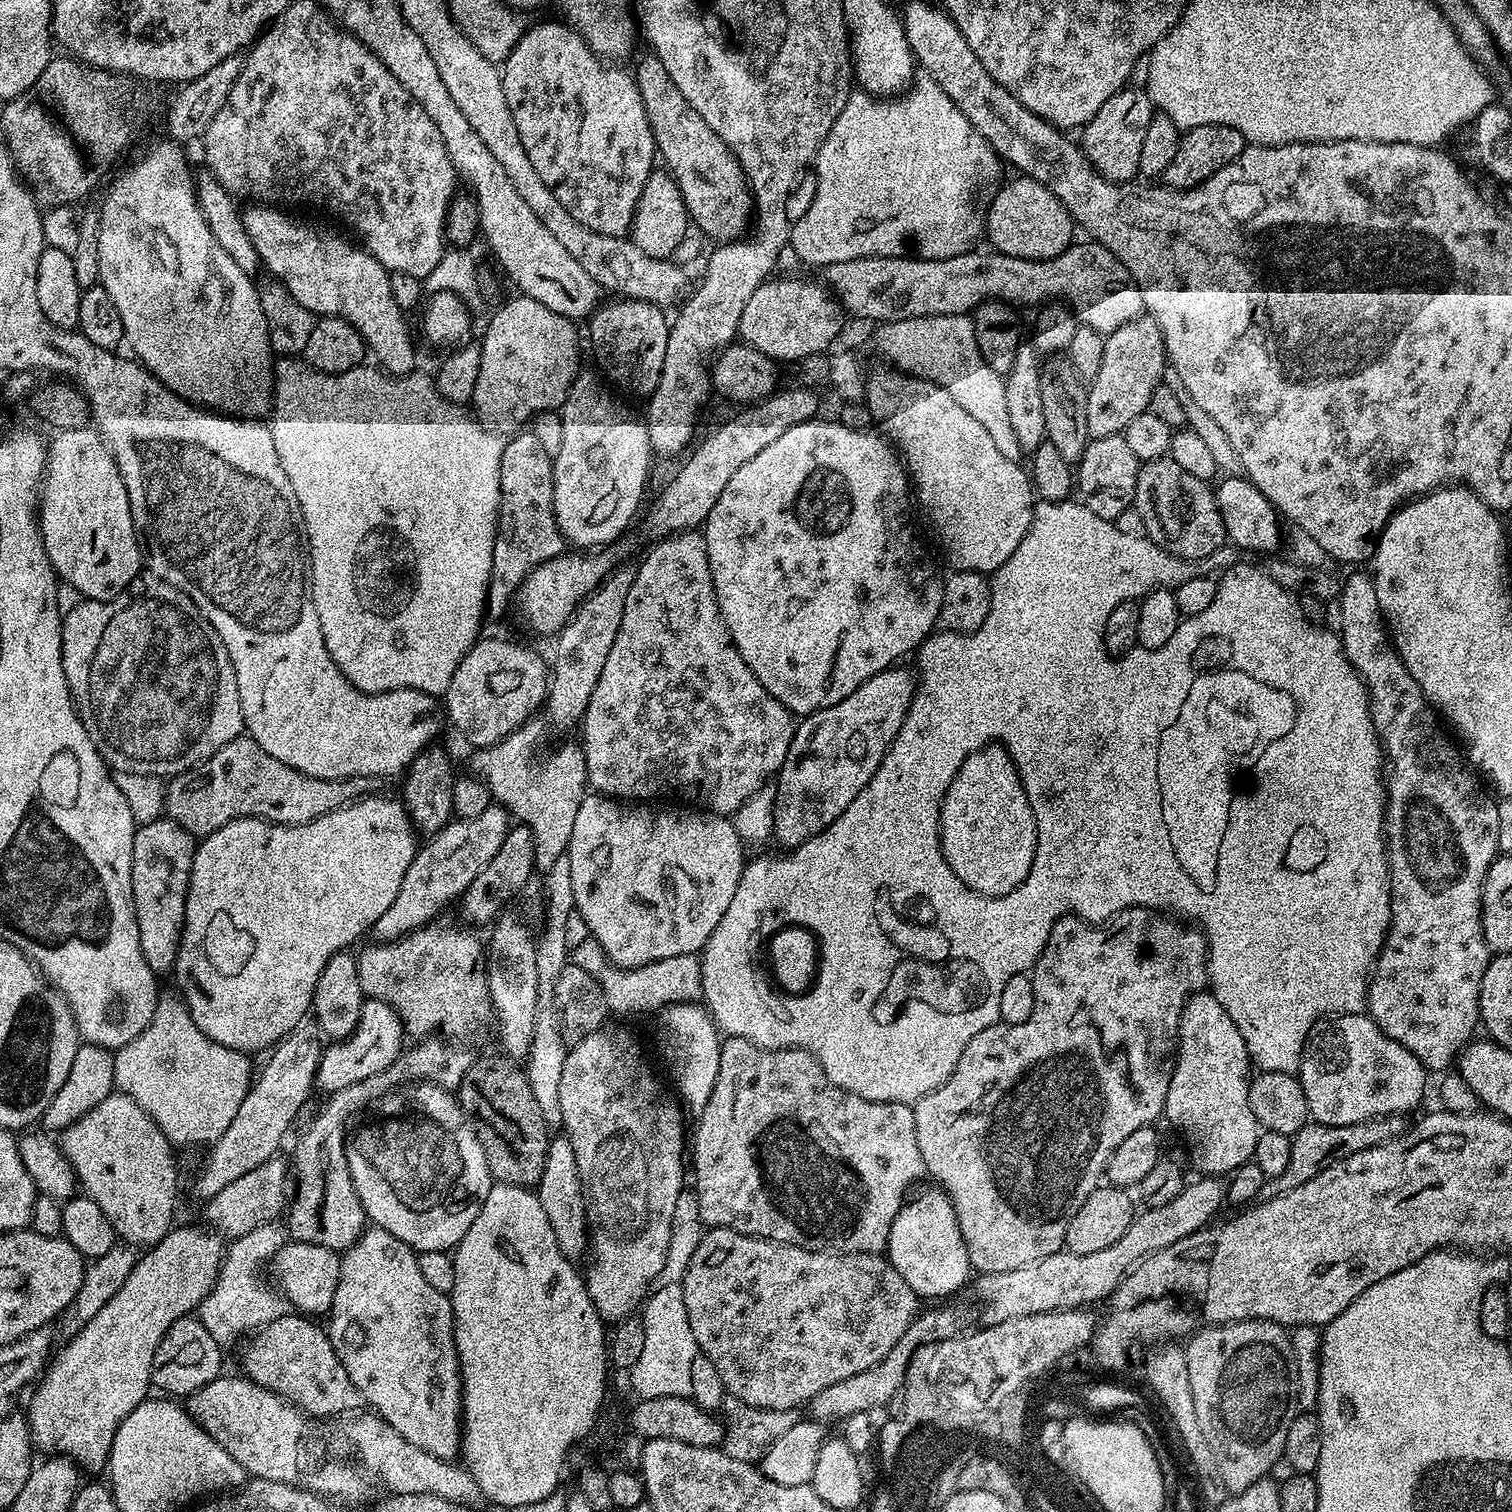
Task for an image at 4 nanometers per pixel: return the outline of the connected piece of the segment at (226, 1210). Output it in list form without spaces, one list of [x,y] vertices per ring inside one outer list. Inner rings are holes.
[[[273,1158],[262,1162],[262,1166],[250,1170],[250,1174],[242,1174],[242,1178],[230,1182],[230,1186],[218,1190],[218,1194],[214,1194],[206,1201],[203,1205],[204,1216],[209,1220],[207,1223],[217,1233],[228,1238],[235,1238],[246,1234],[254,1226],[275,1221],[285,1215],[294,1195],[294,1176],[290,1171],[289,1161],[280,1159]]]

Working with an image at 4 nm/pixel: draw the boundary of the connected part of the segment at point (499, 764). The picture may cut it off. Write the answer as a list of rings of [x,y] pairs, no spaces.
[[[533,718],[505,740],[488,748],[475,749],[471,753],[470,772],[492,791],[493,801],[499,807],[531,828],[536,840],[536,868],[546,874],[554,862],[567,853],[570,834],[574,830],[574,817],[590,785],[584,749],[579,743],[560,744],[553,752],[539,756],[540,747],[544,744],[544,728],[543,719]]]

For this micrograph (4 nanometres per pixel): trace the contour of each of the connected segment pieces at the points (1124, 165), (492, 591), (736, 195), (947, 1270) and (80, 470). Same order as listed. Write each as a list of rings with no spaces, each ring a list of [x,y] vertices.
[[[1125,86],[1110,98],[1106,98],[1106,102],[1102,102],[1102,110],[1098,110],[1098,114],[1094,114],[1094,118],[1090,118],[1090,122],[1082,129],[1082,135],[1084,135],[1082,147],[1086,158],[1092,163],[1092,167],[1101,172],[1109,182],[1132,182],[1137,179],[1140,171],[1142,138],[1146,136],[1146,126],[1150,126],[1154,115],[1154,105],[1147,91],[1143,87],[1132,87]]]
[[[520,430],[502,450],[500,463],[500,513],[496,519],[496,537],[492,569],[488,583],[486,612],[500,620],[511,609],[520,583],[542,562],[561,555],[566,541],[554,514],[553,457],[546,453],[531,430]]]
[[[655,54],[647,55],[635,57],[636,85],[646,106],[646,118],[656,139],[659,159],[664,159],[663,167],[676,179],[691,223],[695,227],[697,224],[701,228],[699,231],[712,242],[741,239],[749,231],[754,205],[752,190],[738,158],[730,146],[726,146],[726,142],[706,126],[706,118],[686,102],[682,90],[674,86],[659,58]]]
[[[931,1187],[922,1189],[900,1207],[890,1228],[886,1249],[887,1260],[902,1274],[917,1298],[948,1296],[967,1282],[970,1273],[966,1242],[954,1206],[943,1188]]]
[[[95,427],[59,430],[53,436],[56,437],[47,441],[48,461],[44,467],[38,505],[40,533],[46,554],[57,577],[74,586],[84,598],[111,602],[127,593],[142,572],[142,544],[136,534],[126,482],[122,482],[112,451]]]

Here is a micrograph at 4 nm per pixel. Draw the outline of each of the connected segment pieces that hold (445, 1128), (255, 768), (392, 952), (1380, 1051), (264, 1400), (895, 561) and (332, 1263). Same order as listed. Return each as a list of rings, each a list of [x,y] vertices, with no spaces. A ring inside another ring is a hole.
[[[408,1082],[403,1086],[397,1087],[391,1092],[387,1092],[375,1101],[374,1109],[376,1113],[372,1116],[372,1121],[365,1128],[360,1128],[356,1133],[351,1133],[347,1141],[348,1149],[346,1158],[350,1166],[350,1178],[354,1182],[354,1190],[358,1190],[358,1198],[364,1207],[364,1215],[375,1227],[386,1230],[394,1234],[402,1242],[406,1242],[417,1253],[438,1250],[439,1252],[448,1252],[455,1249],[461,1238],[470,1230],[474,1218],[478,1218],[478,1210],[482,1210],[482,1202],[486,1202],[486,1194],[490,1194],[494,1179],[490,1170],[487,1168],[486,1155],[483,1154],[480,1140],[475,1134],[475,1130],[469,1119],[460,1106],[459,1099],[449,1089],[439,1088],[436,1084],[427,1082]]]
[[[242,734],[236,740],[226,742],[222,750],[218,750],[202,763],[195,764],[185,772],[177,772],[171,777],[164,789],[164,812],[167,819],[182,826],[191,836],[203,838],[226,826],[226,822],[243,816],[269,820],[272,824],[314,822],[314,818],[322,818],[322,814],[330,814],[351,804],[353,800],[369,795],[373,791],[372,784],[374,780],[370,776],[351,776],[348,780],[327,780],[307,776],[286,766],[286,762],[278,762],[278,758],[266,754],[266,750],[262,750],[262,746],[258,746],[258,742],[254,742],[251,736]]]
[[[437,918],[431,924],[424,924],[400,940],[372,942],[364,953],[359,953],[356,969],[365,997],[385,1000],[398,1014],[409,1037],[432,1038],[439,1034],[444,1038],[468,1042],[464,1040],[478,1035],[494,1016],[492,1002],[488,998],[488,982],[482,971],[482,940],[474,933],[459,928],[454,921],[444,919]]]
[[[1355,1012],[1349,1016],[1334,1016],[1327,1022],[1313,1024],[1304,1044],[1304,1053],[1300,1059],[1298,1079],[1306,1094],[1309,1117],[1315,1123],[1330,1126],[1350,1126],[1354,1122],[1366,1122],[1379,1116],[1408,1114],[1411,1108],[1420,1104],[1424,1096],[1424,1063],[1406,1046],[1394,1042],[1372,1021],[1371,1016]]]
[[[221,1374],[206,1386],[190,1393],[186,1397],[186,1411],[194,1422],[198,1422],[198,1426],[202,1426],[202,1430],[206,1430],[206,1434],[210,1434],[210,1438],[214,1438],[214,1442],[218,1442],[218,1446],[222,1446],[222,1450],[226,1450],[226,1454],[230,1454],[230,1458],[234,1458],[234,1462],[238,1462],[238,1466],[244,1468],[249,1477],[295,1484],[340,1502],[356,1502],[364,1492],[365,1477],[351,1463],[348,1465],[340,1460],[323,1460],[318,1453],[312,1452],[316,1448],[316,1428],[312,1425],[315,1423],[301,1409],[289,1404],[284,1397],[269,1388],[258,1386],[243,1374]]]
[[[813,418],[804,424],[790,426],[790,430],[766,446],[766,450],[758,450],[758,454],[754,454],[754,458],[739,468],[734,478],[730,478],[726,490],[722,490],[722,498],[714,502],[714,510],[710,510],[702,525],[718,610],[730,630],[738,654],[742,654],[746,666],[754,670],[758,682],[762,682],[762,686],[766,686],[782,706],[800,718],[826,706],[834,706],[834,702],[842,702],[842,698],[854,694],[862,682],[903,661],[900,659],[907,652],[915,653],[937,627],[945,582],[916,533],[916,524],[912,521],[914,496],[910,491],[910,477],[895,447],[879,431],[848,428],[835,419],[820,419]]]
[[[292,1240],[284,1243],[272,1256],[270,1276],[272,1272],[271,1279],[275,1287],[297,1313],[320,1318],[316,1316],[323,1317],[331,1313],[334,1290],[338,1290],[341,1259],[341,1253],[337,1249]]]

